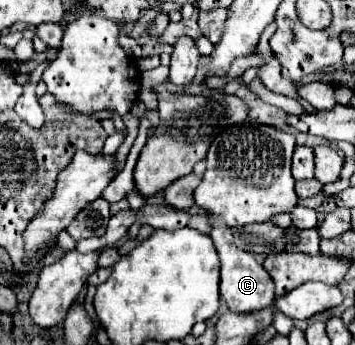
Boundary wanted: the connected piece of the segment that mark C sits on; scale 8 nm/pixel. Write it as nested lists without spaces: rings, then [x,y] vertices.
[[[207,215],[209,225],[211,225],[211,239],[219,251],[221,257],[221,297],[225,299],[227,307],[233,313],[251,313],[251,311],[259,311],[263,307],[269,307],[275,301],[275,287],[273,287],[273,279],[267,275],[267,271],[255,261],[255,257],[247,251],[237,249],[237,245],[233,243],[233,233],[229,227],[221,225],[221,217],[215,215]]]

